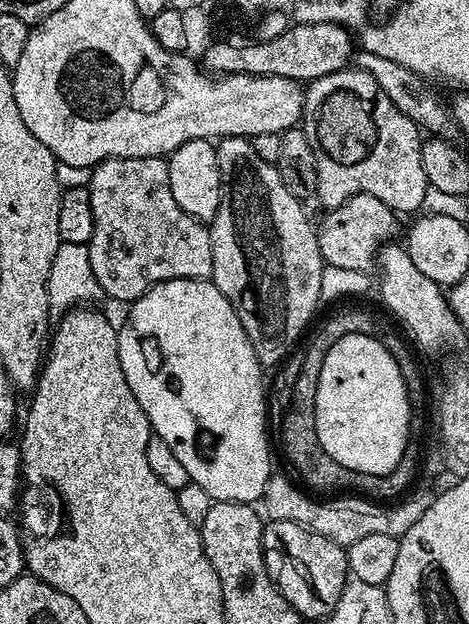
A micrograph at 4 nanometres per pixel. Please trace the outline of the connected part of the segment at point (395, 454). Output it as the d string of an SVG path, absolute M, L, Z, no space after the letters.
M347 333L336 340L325 355L321 366L320 378L317 381L316 395L317 420L319 422L319 437L323 437L323 445L339 457L341 467L352 469L365 475L380 477L397 463L401 463L403 453L409 444L407 436L411 433L412 398L407 396L407 388L399 370L399 364L383 342L376 337L364 333Z

